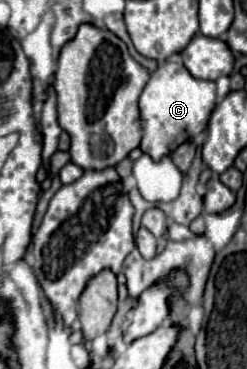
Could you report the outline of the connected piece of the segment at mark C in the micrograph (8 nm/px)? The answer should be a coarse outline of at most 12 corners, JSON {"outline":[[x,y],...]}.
{"outline":[[160,64],[140,96],[142,152],[204,132],[216,84]]}

